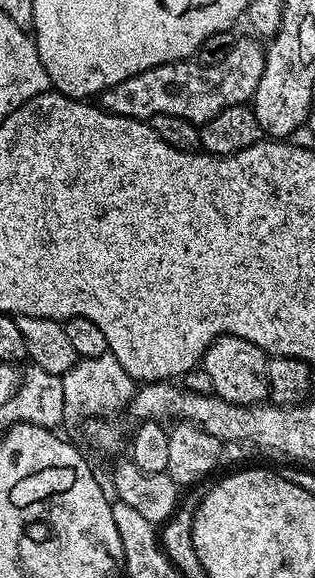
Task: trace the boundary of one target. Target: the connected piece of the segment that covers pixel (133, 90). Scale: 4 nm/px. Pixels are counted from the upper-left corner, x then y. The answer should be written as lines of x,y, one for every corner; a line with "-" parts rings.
238,38
231,53
227,53
219,65
204,67
196,61
178,61
135,73
135,77
127,77
127,81
119,81
119,85
111,85
111,89
102,91
99,106
113,115
142,121
152,121
157,115
171,113
171,117
183,117
200,125
225,107
248,104
265,68
265,47
256,38
248,38

